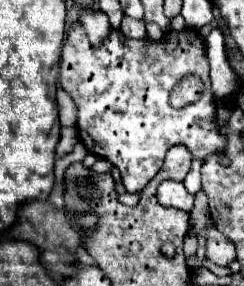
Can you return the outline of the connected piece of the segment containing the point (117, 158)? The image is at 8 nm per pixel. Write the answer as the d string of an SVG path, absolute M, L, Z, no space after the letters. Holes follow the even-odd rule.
M74 22L62 50L60 86L76 102L76 130L80 142L90 154L110 160L120 170L126 192L140 192L162 168L168 148L176 144L186 146L192 158L200 162L226 148L226 140L216 124L216 104L208 58L204 56L204 38L196 28L184 28L182 32L170 30L160 40L148 36L134 40L120 30L112 30L96 48L90 44L82 24ZM170 38L178 40L172 52L166 50ZM186 74L198 74L202 78L204 94L198 102L176 110L168 104L168 98L172 88Z

